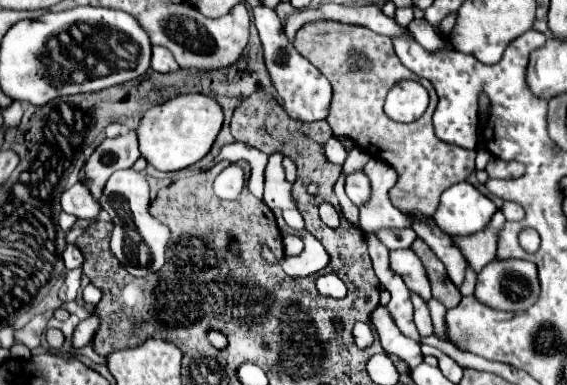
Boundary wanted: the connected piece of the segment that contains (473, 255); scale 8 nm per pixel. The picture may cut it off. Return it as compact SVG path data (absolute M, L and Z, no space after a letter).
M497 211L497 213L493 215L491 225L489 225L485 231L475 233L475 235L471 235L471 237L455 237L459 249L465 253L467 261L469 261L469 265L471 265L471 269L473 269L475 273L479 273L479 271L491 261L491 257L495 257L493 241L495 241L495 237L497 237L497 233L501 231L503 223L505 223L505 217L503 217L501 211Z

